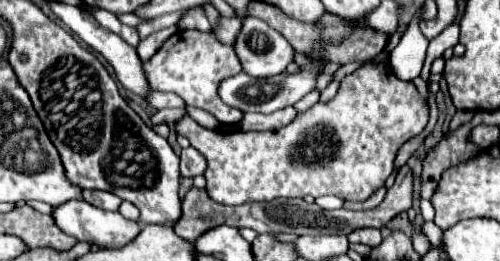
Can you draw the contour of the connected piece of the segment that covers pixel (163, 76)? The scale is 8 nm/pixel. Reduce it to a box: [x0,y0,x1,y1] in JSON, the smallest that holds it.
[142,30,242,124]

